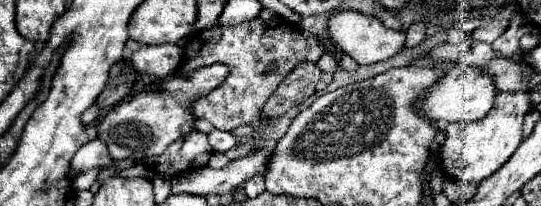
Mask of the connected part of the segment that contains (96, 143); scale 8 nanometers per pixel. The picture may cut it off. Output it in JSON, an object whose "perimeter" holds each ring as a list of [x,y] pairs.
{"perimeter":[[[100,138],[84,144],[84,146],[74,154],[74,158],[72,158],[72,166],[76,168],[76,174],[80,174],[80,172],[84,172],[84,170],[90,170],[90,168],[94,168],[94,166],[106,168],[106,166],[110,166],[112,162],[116,162],[116,160],[112,160],[112,158],[108,156],[106,144],[104,144]]]}

